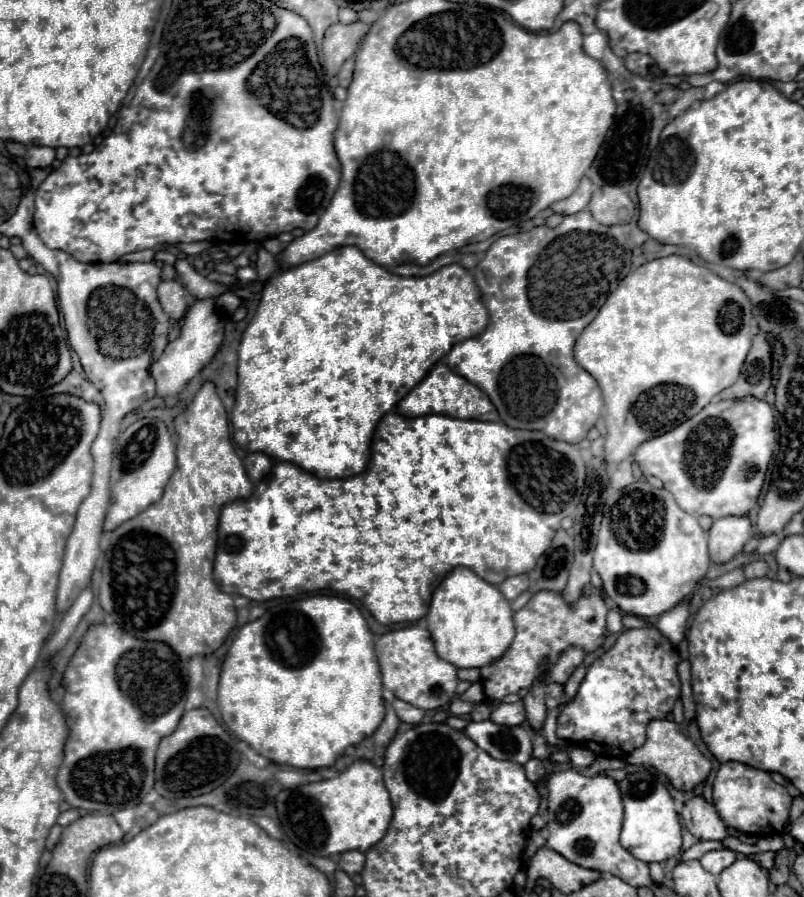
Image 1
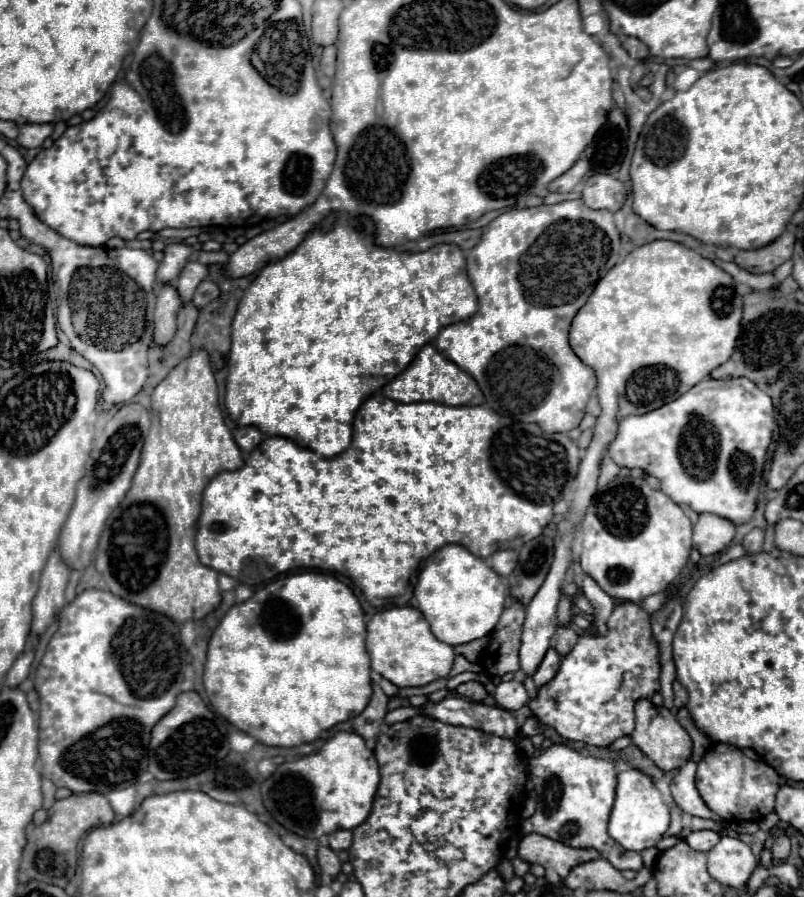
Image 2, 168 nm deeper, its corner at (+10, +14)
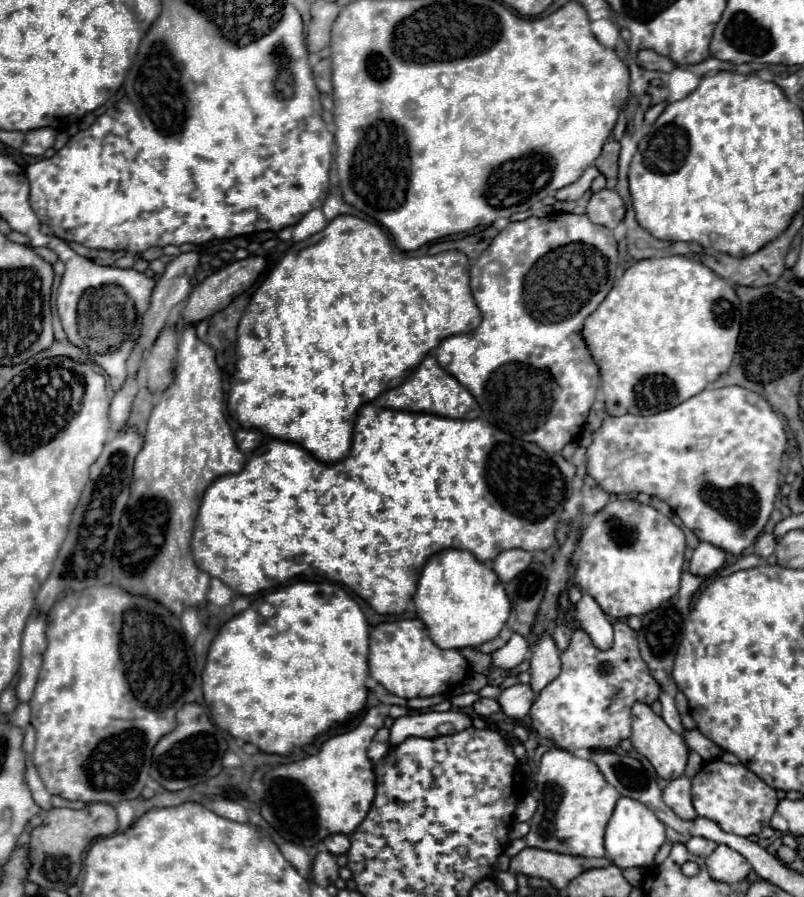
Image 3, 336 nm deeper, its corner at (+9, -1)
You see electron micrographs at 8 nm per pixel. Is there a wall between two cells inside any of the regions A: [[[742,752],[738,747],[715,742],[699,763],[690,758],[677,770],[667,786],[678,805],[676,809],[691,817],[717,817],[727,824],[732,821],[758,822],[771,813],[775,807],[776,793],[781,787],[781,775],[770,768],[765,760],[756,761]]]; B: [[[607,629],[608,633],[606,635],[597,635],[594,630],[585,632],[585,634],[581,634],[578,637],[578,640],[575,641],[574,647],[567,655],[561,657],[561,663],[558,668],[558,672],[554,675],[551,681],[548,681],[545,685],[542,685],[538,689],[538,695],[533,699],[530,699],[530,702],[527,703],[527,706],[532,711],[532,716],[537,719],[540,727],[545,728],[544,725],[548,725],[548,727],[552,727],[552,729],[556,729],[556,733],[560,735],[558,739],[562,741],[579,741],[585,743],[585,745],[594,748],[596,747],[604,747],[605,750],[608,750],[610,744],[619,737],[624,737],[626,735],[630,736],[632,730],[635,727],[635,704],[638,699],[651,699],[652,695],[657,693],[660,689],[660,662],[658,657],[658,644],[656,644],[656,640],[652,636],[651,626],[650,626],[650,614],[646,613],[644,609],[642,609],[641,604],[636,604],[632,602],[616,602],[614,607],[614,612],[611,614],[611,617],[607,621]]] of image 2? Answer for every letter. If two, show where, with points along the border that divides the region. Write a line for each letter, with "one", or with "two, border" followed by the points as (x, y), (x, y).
A: two, border (697, 764), (695, 788), (703, 802), (716, 816)
B: one

